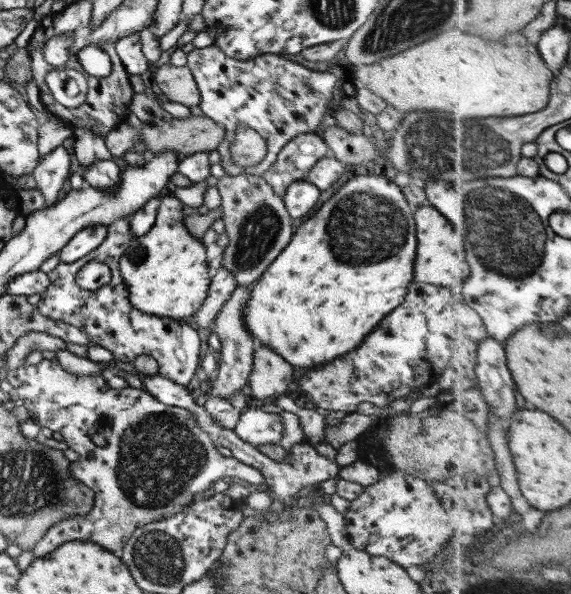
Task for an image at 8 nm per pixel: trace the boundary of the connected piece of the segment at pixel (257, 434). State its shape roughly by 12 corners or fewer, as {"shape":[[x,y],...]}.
{"shape":[[241,411],[234,434],[248,444],[276,444],[278,413]]}

